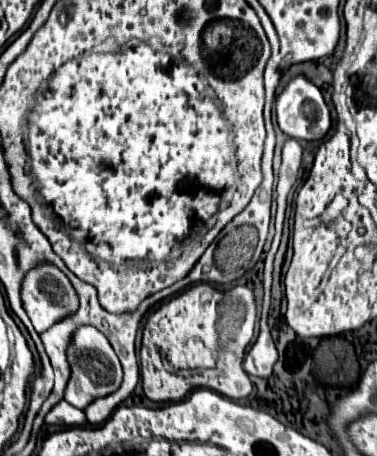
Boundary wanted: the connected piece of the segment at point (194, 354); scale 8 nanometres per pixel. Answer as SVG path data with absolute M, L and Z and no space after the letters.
M196 284L163 302L148 316L143 328L139 357L144 394L154 402L174 402L198 386L232 400L246 398L252 392L252 382L242 368L242 360L256 322L258 308L252 290L246 286L222 292L212 284Z

